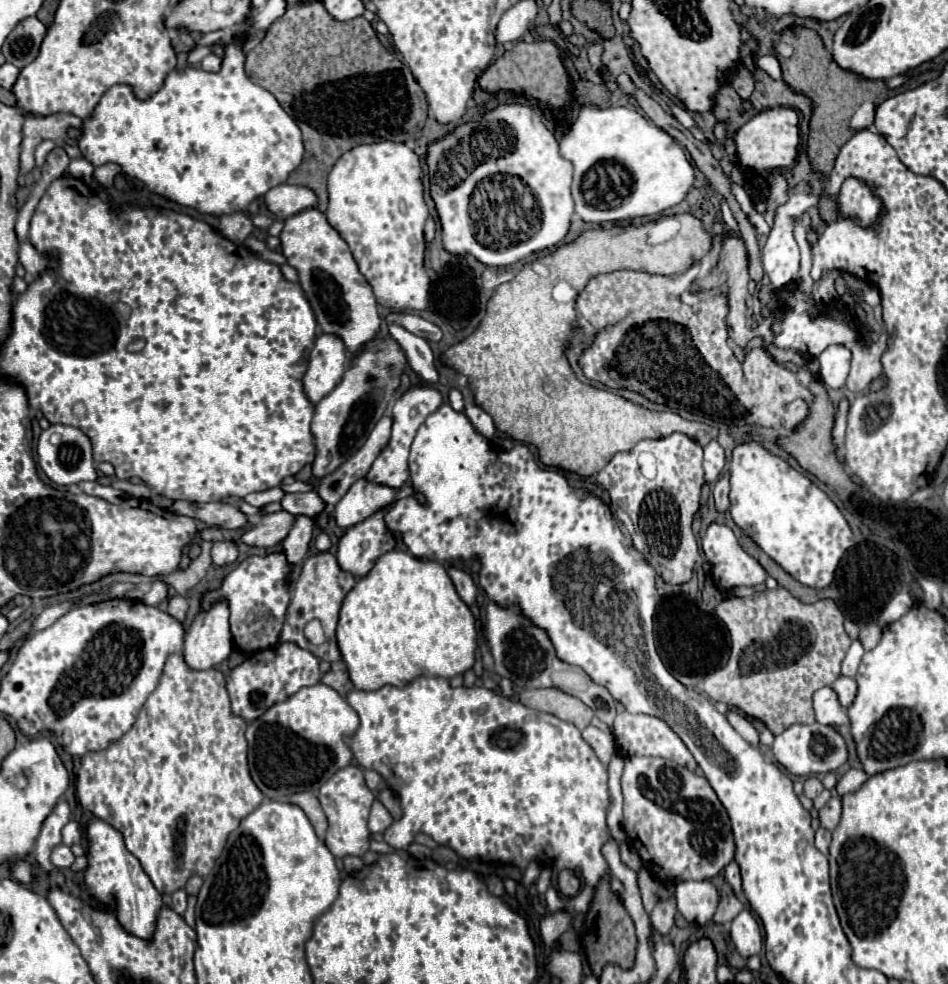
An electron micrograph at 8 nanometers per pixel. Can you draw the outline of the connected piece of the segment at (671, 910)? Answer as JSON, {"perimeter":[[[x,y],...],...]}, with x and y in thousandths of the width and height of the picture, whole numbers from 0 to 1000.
{"perimeter":[[[712,912],[697,914],[686,929],[686,936],[692,947],[705,951],[709,943],[709,936],[713,930]]]}

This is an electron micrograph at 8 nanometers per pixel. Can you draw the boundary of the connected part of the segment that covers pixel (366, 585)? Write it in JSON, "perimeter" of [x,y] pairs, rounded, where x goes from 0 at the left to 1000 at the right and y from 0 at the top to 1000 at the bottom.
{"perimeter":[[[410,560],[366,603],[358,623],[355,653],[374,700],[396,702],[404,696],[427,698],[438,688],[472,688],[491,684],[501,674],[501,631],[495,617],[484,609],[469,576],[461,570],[442,570],[427,560]]]}

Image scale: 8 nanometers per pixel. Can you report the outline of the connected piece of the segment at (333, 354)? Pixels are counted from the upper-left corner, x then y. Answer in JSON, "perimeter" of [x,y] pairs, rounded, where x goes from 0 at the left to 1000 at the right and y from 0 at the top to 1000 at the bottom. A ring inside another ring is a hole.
{"perimeter":[[[336,340],[332,353],[326,359],[326,375],[320,383],[324,403],[334,410],[343,403],[358,387],[364,377],[366,355],[355,340]]]}

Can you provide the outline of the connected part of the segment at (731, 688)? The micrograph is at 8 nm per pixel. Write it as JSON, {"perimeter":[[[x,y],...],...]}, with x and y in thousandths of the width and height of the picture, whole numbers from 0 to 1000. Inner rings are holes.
{"perimeter":[[[822,597],[792,607],[765,609],[754,623],[771,643],[771,668],[763,680],[742,690],[742,702],[752,712],[763,712],[803,731],[818,747],[836,735],[858,735],[855,708],[887,686],[887,672],[898,655],[883,613],[879,609],[847,613]]]}

